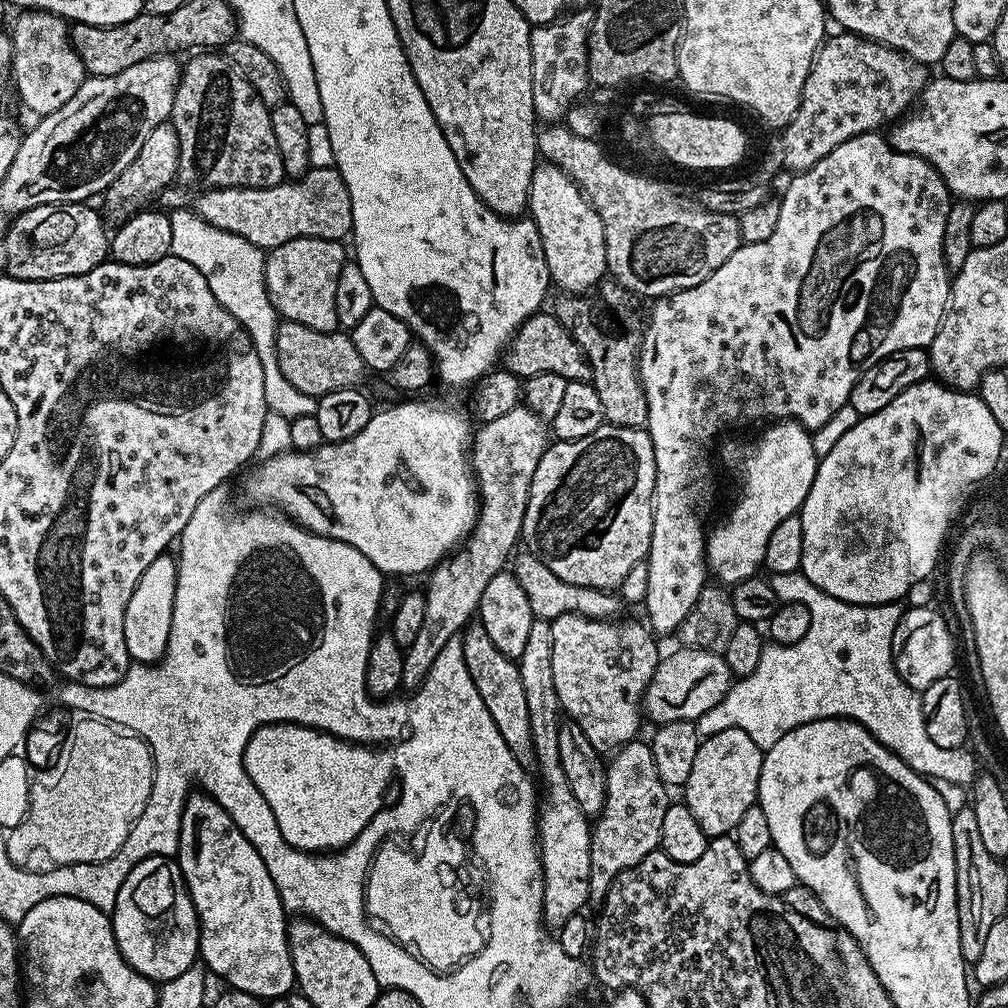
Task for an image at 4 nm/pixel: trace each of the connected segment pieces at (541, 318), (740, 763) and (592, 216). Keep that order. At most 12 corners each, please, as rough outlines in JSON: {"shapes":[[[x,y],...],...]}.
{"shapes":[[[533,314],[502,353],[521,378],[592,379],[566,326]],[[746,730],[705,736],[682,803],[709,838],[758,800],[765,749]],[[537,163],[528,208],[553,285],[608,272],[602,218],[558,166]]]}

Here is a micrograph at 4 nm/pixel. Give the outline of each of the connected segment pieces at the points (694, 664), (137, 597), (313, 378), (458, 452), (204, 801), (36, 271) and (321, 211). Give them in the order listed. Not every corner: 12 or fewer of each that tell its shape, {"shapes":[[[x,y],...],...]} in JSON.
{"shapes":[[[683,646],[644,691],[656,726],[696,720],[734,683],[721,653]],[[178,560],[146,566],[126,602],[126,650],[135,663],[164,657]],[[276,325],[278,367],[317,398],[366,372],[347,331]],[[440,400],[267,457],[245,482],[382,574],[476,524],[473,425]],[[213,796],[180,814],[199,959],[268,1002],[296,983],[258,850]],[[83,204],[19,213],[4,236],[7,275],[86,274],[110,232]],[[335,166],[269,188],[205,188],[194,210],[265,250],[343,241],[350,194]]]}

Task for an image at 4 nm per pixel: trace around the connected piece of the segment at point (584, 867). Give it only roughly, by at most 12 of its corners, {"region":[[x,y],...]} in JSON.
{"region":[[533,619],[518,661],[535,771],[544,927],[585,911],[589,817],[558,758],[554,630]]}

